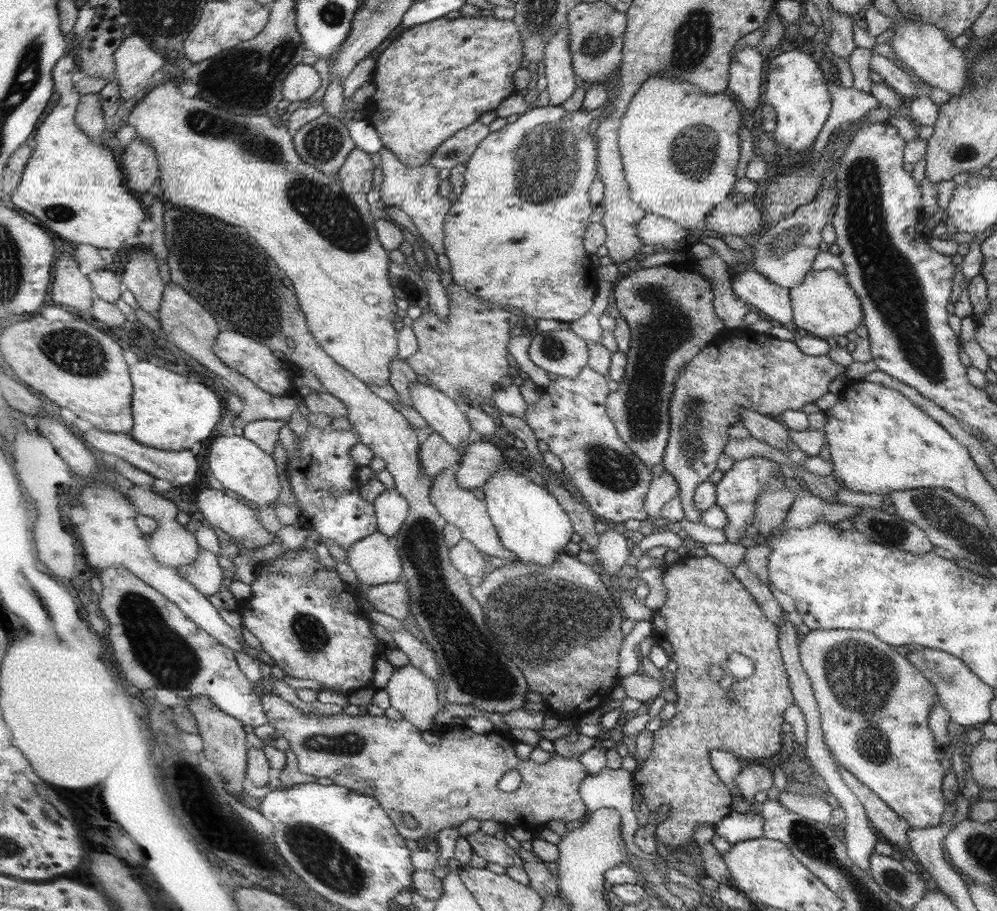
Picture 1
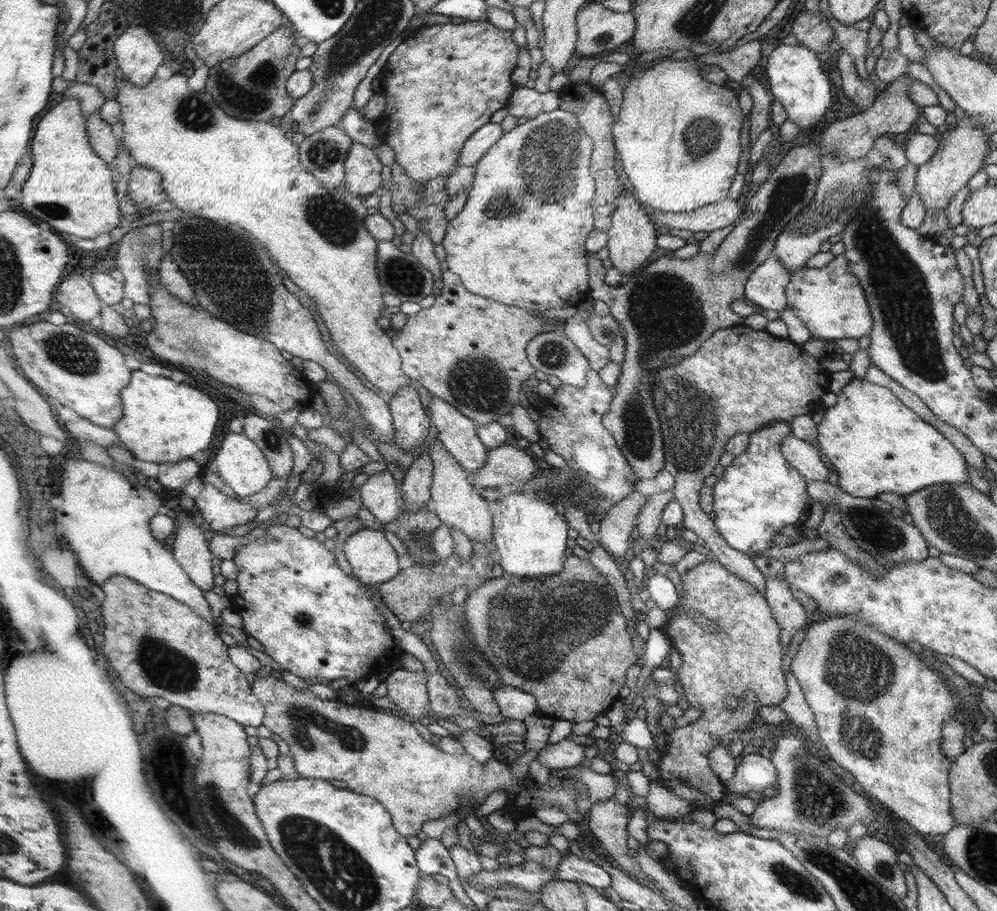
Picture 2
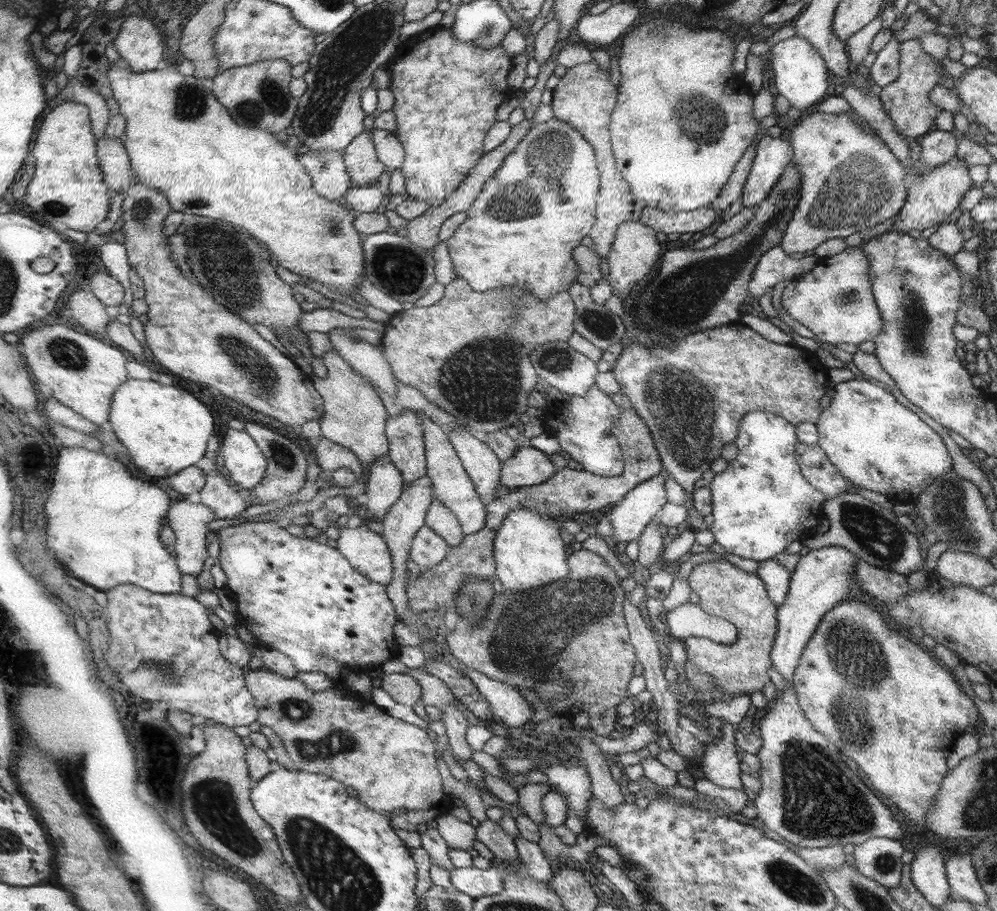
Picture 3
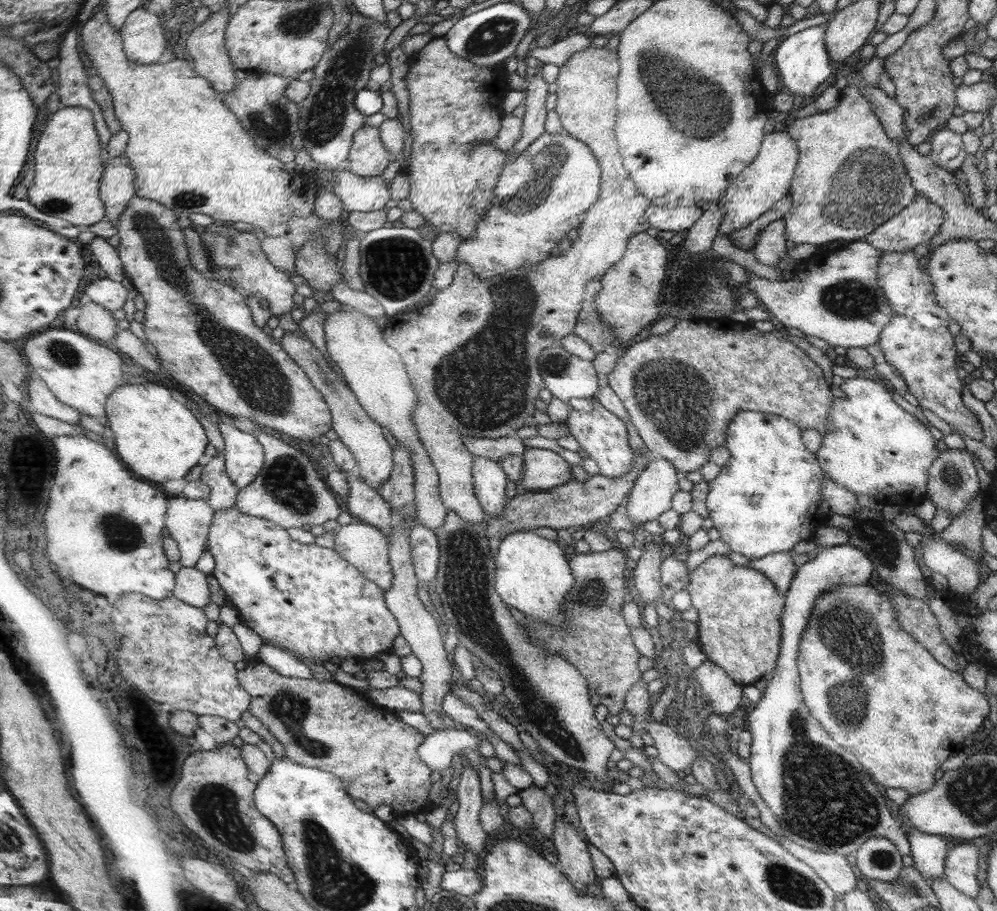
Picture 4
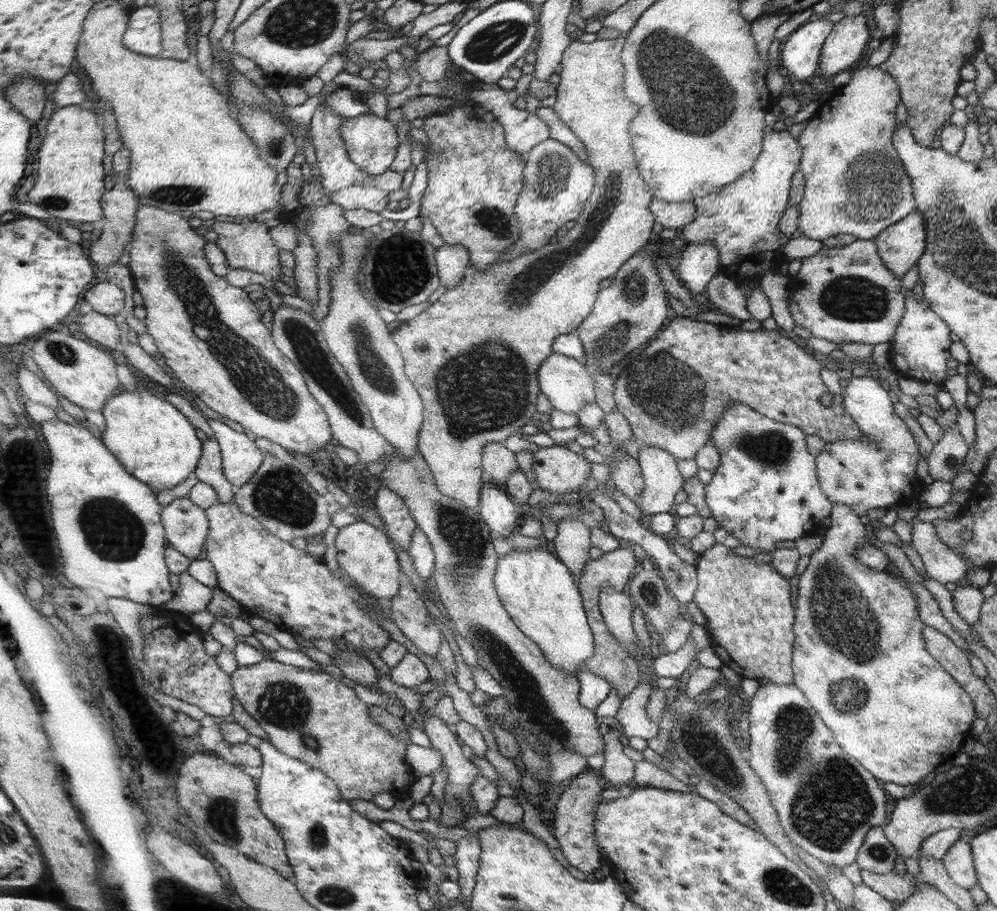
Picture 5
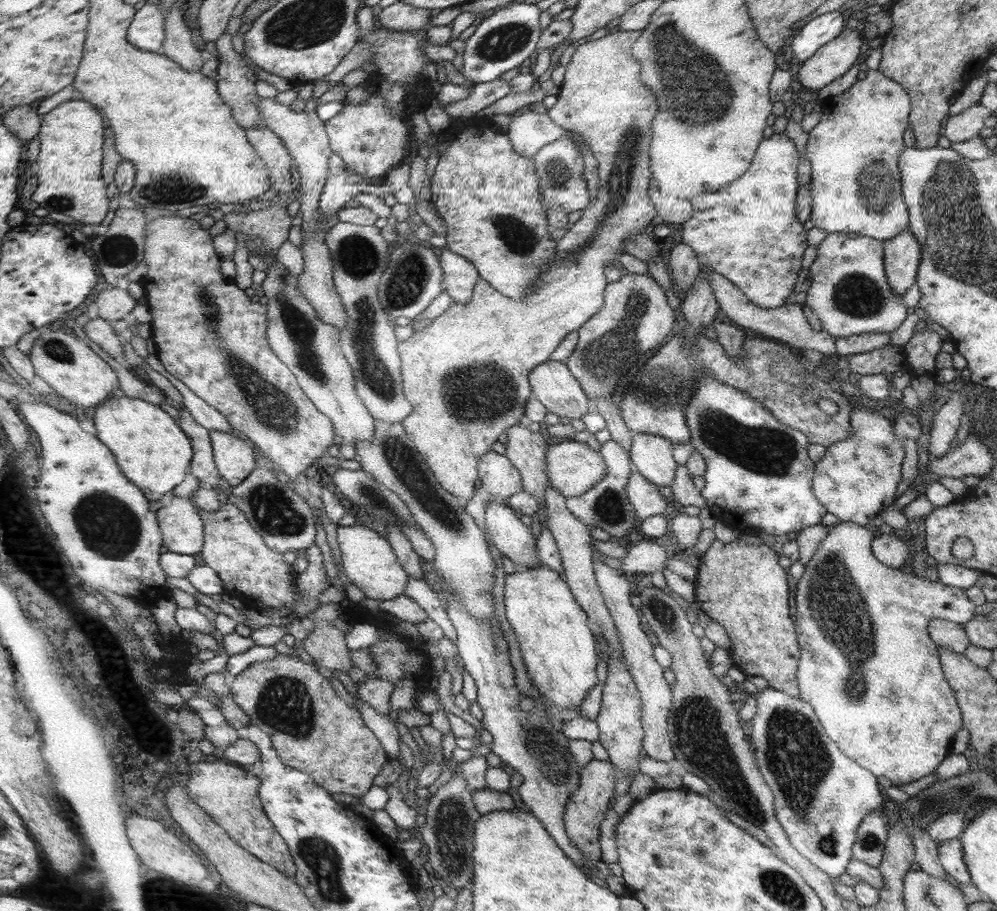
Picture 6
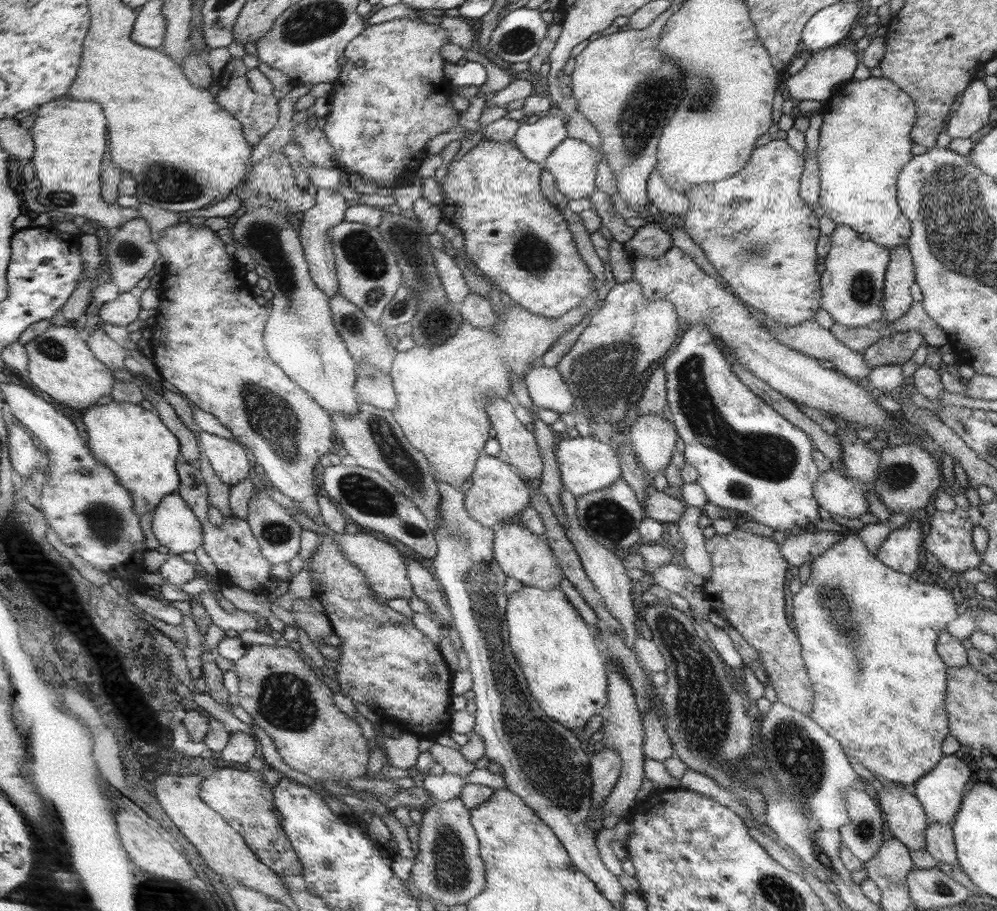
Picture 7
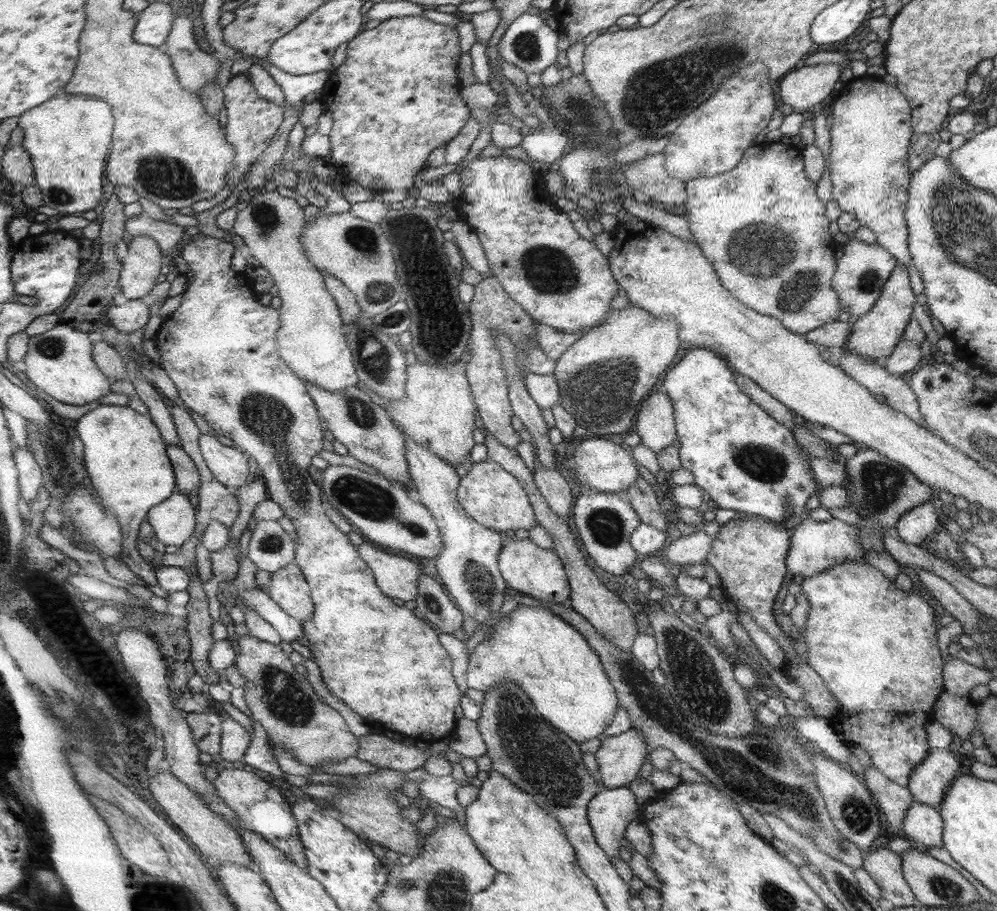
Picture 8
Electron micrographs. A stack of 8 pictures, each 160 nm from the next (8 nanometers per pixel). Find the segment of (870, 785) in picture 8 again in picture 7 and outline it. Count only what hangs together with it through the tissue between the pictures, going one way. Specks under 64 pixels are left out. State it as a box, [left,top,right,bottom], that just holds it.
[877,787,928,850]

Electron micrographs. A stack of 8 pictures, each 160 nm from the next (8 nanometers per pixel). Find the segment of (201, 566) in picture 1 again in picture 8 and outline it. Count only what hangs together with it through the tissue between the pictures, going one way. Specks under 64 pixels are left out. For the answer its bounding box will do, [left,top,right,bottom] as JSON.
[147,492,196,546]

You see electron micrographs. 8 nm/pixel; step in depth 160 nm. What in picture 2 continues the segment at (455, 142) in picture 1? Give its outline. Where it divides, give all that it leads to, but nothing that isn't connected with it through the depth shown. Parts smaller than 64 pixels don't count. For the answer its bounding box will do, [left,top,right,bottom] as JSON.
[459,122,505,167]

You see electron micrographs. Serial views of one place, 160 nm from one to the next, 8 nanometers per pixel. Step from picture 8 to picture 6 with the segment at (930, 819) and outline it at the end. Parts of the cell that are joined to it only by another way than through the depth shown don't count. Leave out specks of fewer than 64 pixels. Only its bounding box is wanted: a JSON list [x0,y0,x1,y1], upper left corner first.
[937,838,971,884]

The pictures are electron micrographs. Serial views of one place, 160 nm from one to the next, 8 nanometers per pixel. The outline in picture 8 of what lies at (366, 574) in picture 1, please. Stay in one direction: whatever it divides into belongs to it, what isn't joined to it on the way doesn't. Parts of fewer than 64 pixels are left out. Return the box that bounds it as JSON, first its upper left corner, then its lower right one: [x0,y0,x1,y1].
[358,541,422,602]

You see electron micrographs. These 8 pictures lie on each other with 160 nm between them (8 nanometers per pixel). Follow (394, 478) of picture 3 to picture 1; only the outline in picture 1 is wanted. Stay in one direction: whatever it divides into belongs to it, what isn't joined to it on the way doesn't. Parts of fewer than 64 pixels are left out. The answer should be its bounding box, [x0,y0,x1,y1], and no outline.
[373,487,409,540]

